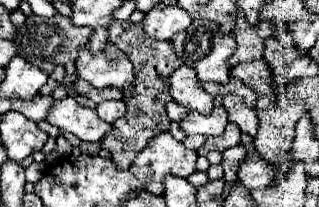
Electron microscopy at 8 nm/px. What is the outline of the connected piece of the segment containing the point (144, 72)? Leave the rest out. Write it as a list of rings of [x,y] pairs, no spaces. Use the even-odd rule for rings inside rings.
[[[115,20],[109,26],[109,40],[123,50],[129,60],[135,66],[135,92],[133,92],[133,100],[129,100],[129,96],[125,96],[125,104],[127,104],[127,112],[129,118],[119,118],[115,122],[115,130],[105,136],[105,140],[101,140],[103,148],[111,152],[113,162],[119,168],[127,168],[133,162],[133,156],[145,148],[145,144],[157,136],[159,132],[165,132],[167,128],[157,128],[161,114],[165,114],[165,104],[171,102],[171,88],[169,88],[169,76],[173,74],[175,68],[179,68],[183,64],[183,60],[175,54],[173,50],[173,42],[171,40],[155,40],[151,36],[145,34],[143,30],[143,22],[139,24],[131,24],[131,20]]]

